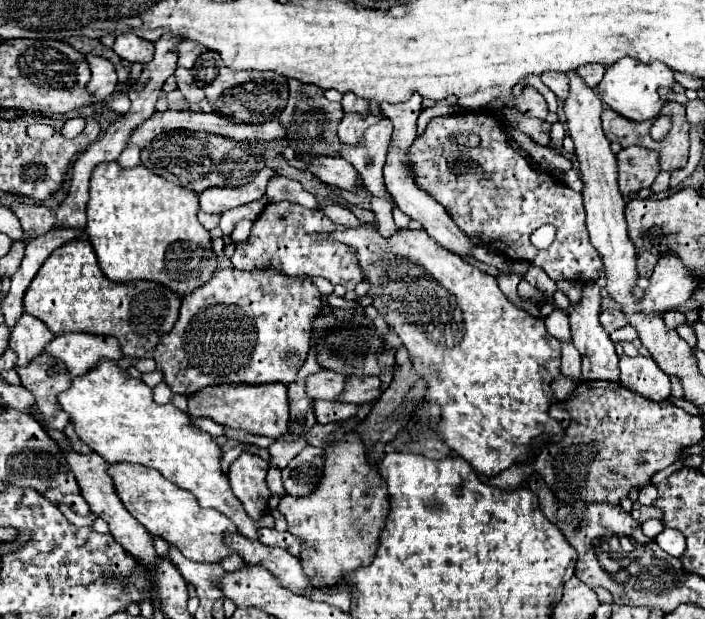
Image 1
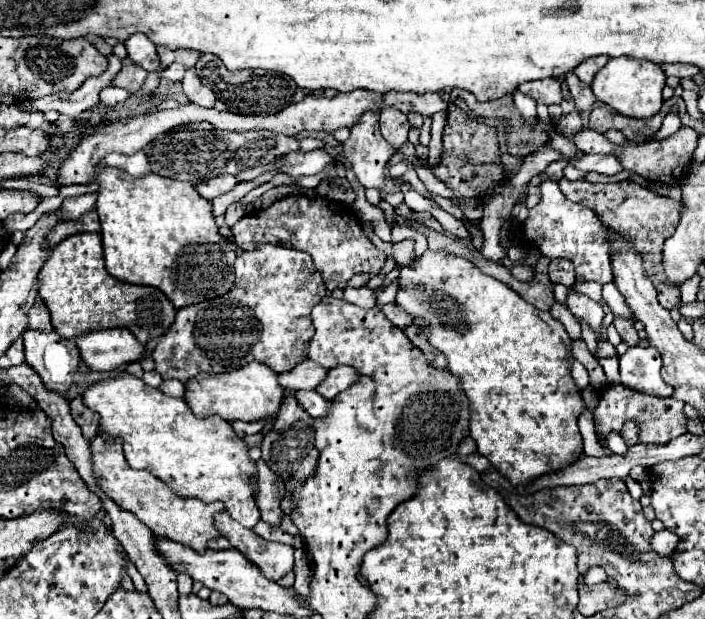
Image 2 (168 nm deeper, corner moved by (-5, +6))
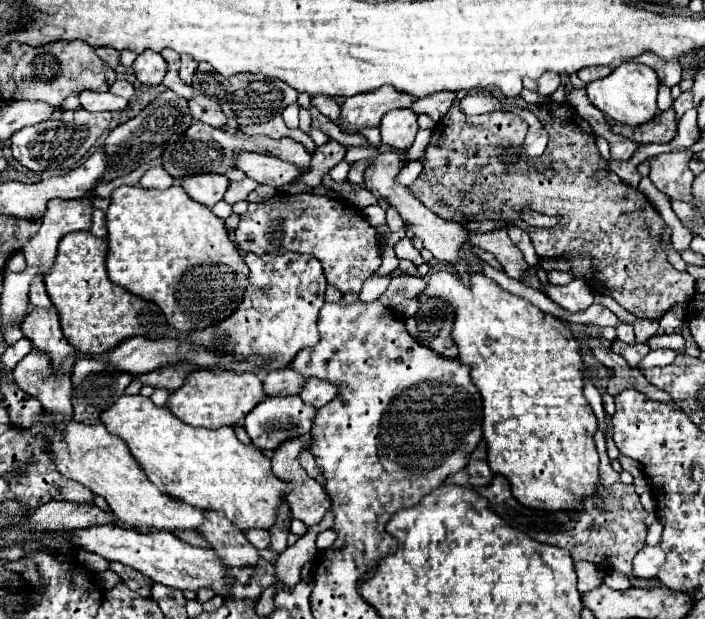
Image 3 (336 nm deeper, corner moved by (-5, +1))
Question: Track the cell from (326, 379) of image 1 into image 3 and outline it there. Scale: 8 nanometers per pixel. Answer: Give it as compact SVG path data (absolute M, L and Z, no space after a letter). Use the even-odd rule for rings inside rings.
M274 369L274 373L260 375L264 393L270 397L286 397L286 395L298 395L298 391L304 385L304 377L296 373L294 369Z

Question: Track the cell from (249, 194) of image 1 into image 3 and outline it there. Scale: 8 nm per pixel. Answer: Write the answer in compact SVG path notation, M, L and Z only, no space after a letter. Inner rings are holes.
M204 173L204 175L190 175L180 181L184 191L198 203L206 207L214 207L228 189L228 179L224 175Z

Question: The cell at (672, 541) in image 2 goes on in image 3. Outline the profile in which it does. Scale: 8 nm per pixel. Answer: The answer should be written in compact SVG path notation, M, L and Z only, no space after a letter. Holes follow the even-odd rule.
M642 547L638 551L638 555L634 557L634 577L638 579L654 579L658 569L664 563L664 551L656 547Z

